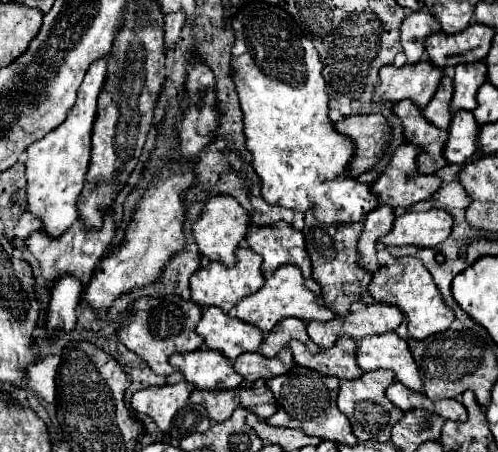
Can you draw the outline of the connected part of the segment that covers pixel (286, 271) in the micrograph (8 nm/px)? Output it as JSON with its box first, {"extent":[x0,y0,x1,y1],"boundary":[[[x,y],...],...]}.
{"extent":[234,265,336,333],"boundary":[[[282,265],[282,269],[272,273],[272,277],[266,279],[266,283],[262,285],[260,291],[252,293],[250,297],[244,297],[234,307],[234,315],[242,321],[256,325],[258,329],[262,329],[262,333],[270,333],[270,329],[286,317],[296,317],[302,321],[330,321],[336,317],[324,305],[320,285],[314,279],[304,279],[300,269],[294,265]]]}

